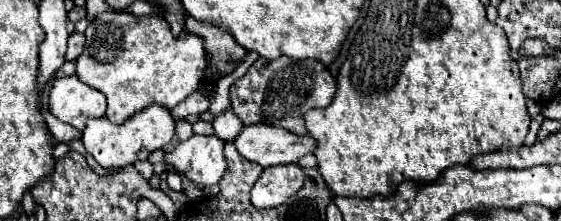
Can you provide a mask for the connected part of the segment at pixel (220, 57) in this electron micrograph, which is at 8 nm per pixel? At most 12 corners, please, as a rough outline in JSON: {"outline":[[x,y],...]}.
{"outline":[[186,18],[188,32],[204,38],[212,68],[230,74],[246,50],[228,32]]}

